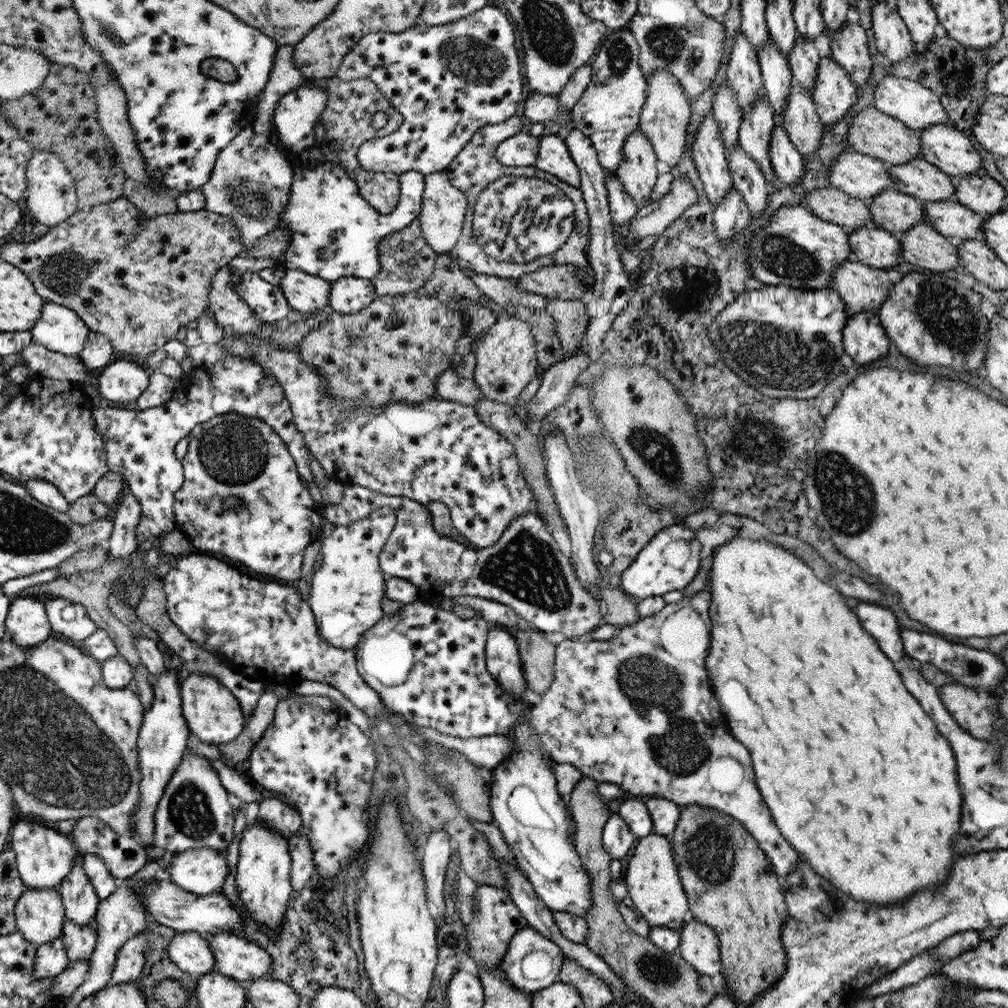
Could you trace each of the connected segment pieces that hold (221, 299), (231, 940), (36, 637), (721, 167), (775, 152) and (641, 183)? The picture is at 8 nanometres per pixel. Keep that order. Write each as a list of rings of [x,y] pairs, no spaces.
[[[224,265],[212,275],[209,309],[214,313],[214,322],[228,331],[258,333],[264,322],[252,312],[236,291],[236,284],[242,280],[242,272]]]
[[[226,932],[214,934],[208,942],[211,952],[216,958],[215,971],[232,977],[234,980],[245,985],[260,978],[270,979],[269,969],[272,958],[265,950],[258,947],[256,942],[252,943],[246,937],[236,936],[235,934],[228,934]]]
[[[34,595],[12,598],[7,613],[6,631],[19,646],[36,646],[53,634],[47,606]]]
[[[713,112],[704,116],[696,132],[694,144],[689,148],[708,200],[716,207],[716,204],[720,204],[728,196],[733,180],[727,161],[728,155],[724,150]]]
[[[780,123],[775,124],[774,132],[770,136],[770,163],[776,176],[788,186],[796,186],[806,172],[803,155],[790,142]]]
[[[640,128],[628,134],[622,148],[622,162],[616,170],[624,190],[634,200],[638,209],[652,203],[648,198],[658,178],[657,158],[652,145],[644,130]]]

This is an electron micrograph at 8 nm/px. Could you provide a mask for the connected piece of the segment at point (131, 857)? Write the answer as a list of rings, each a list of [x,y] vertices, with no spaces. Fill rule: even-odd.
[[[80,817],[78,823],[72,828],[67,836],[70,837],[75,850],[83,858],[86,854],[96,854],[100,856],[110,870],[112,876],[116,878],[117,886],[122,882],[136,875],[147,866],[147,850],[140,845],[130,834],[114,832],[107,824],[104,824],[98,817]]]

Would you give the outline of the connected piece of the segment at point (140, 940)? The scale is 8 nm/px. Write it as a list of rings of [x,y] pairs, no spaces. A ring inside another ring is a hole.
[[[140,932],[116,954],[110,986],[139,980],[147,958],[145,948],[147,948],[147,936],[144,932]]]

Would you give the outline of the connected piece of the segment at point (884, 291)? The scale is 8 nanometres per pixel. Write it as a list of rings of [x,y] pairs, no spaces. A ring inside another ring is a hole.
[[[850,258],[832,270],[829,285],[847,304],[847,312],[877,311],[890,296],[894,283],[884,269],[872,268]]]

